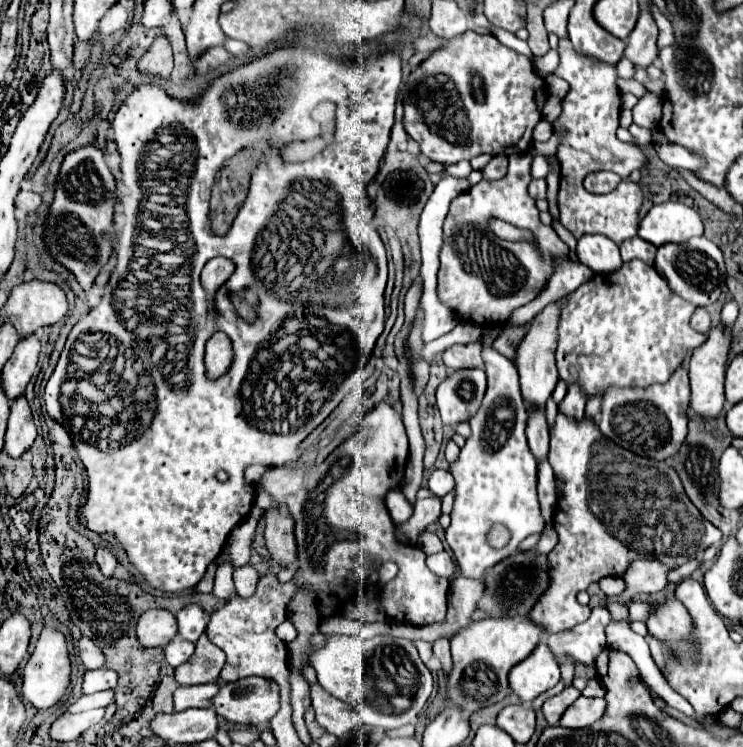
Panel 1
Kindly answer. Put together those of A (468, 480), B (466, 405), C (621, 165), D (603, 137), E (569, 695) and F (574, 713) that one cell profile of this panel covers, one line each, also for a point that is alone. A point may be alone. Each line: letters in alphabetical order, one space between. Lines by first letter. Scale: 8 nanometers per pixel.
A
B
C D
E
F

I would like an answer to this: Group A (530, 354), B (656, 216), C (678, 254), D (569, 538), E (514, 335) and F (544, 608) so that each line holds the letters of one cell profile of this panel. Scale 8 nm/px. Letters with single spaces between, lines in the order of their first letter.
A
B
C
D F
E

